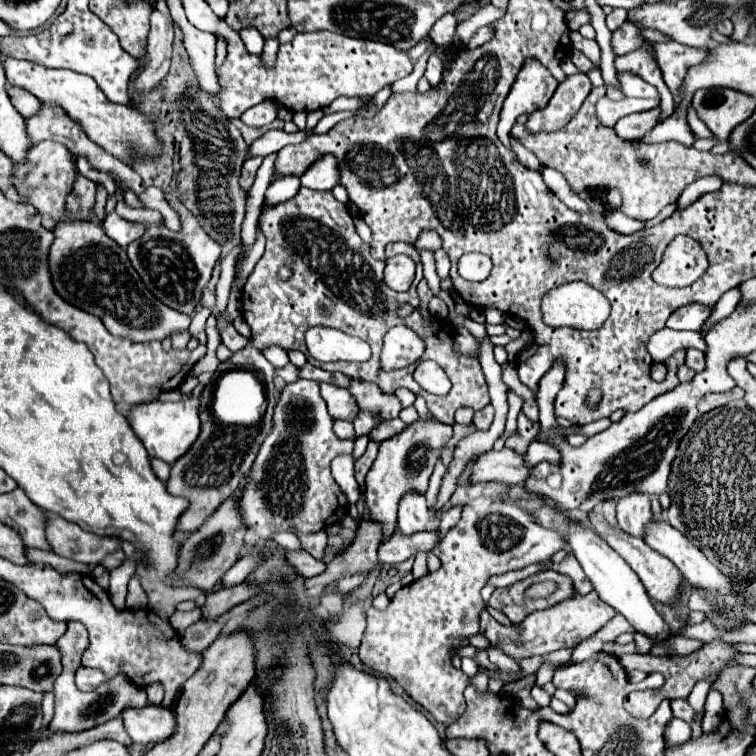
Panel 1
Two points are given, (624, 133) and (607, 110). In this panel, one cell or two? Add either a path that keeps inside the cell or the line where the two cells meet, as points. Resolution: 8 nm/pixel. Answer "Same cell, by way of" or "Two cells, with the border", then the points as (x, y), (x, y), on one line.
Two cells, with the border (614, 128), (616, 126), (616, 123), (620, 119), (622, 119), (622, 117), (626, 117), (626, 115), (658, 109)

